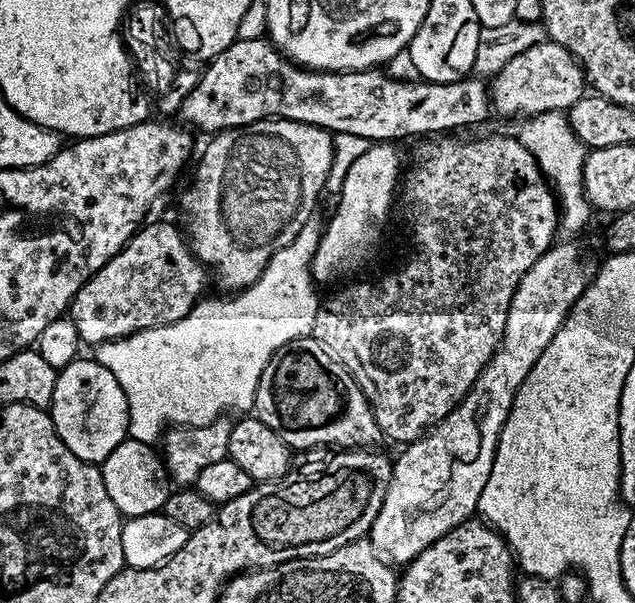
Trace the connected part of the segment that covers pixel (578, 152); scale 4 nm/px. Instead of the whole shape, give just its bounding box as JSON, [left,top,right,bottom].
[519,116,591,231]

